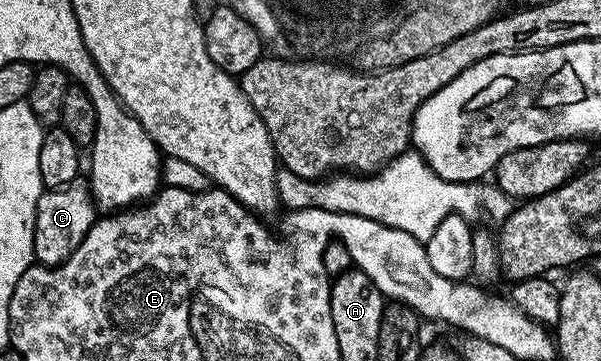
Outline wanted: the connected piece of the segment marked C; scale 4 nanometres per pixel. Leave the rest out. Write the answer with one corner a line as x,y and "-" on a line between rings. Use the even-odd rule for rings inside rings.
74,181
65,187
42,190
33,230
34,260
43,267
58,267
67,261
67,257
79,249
83,237
87,237
98,215
99,208
93,201
93,193
84,182

